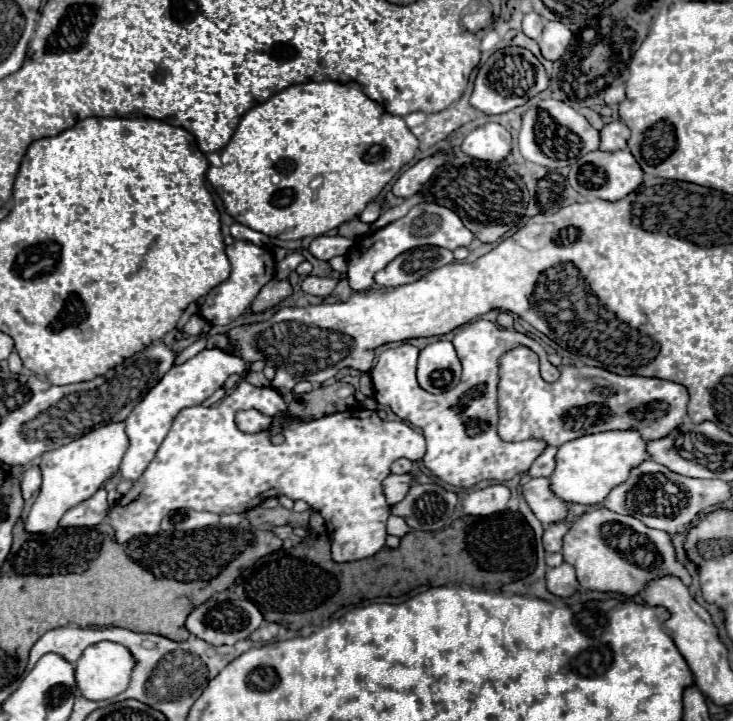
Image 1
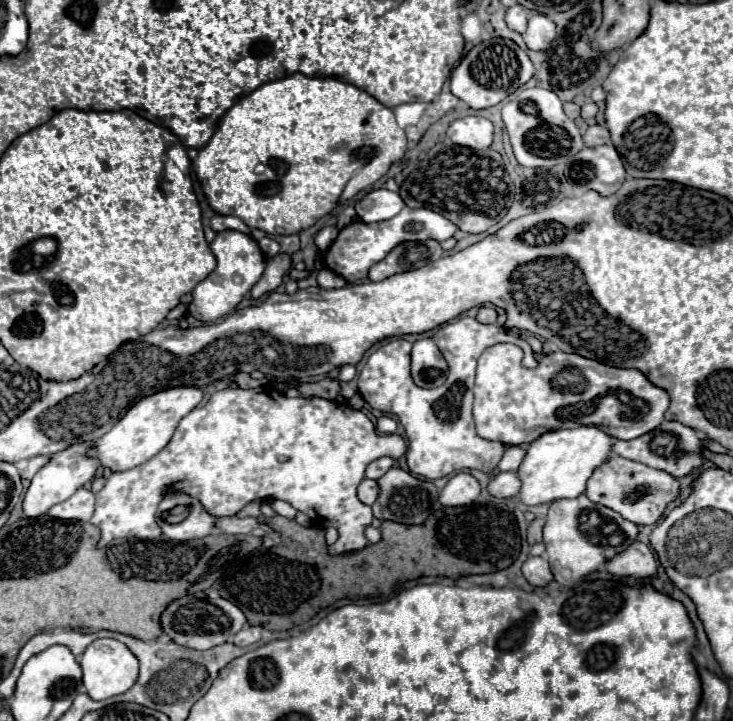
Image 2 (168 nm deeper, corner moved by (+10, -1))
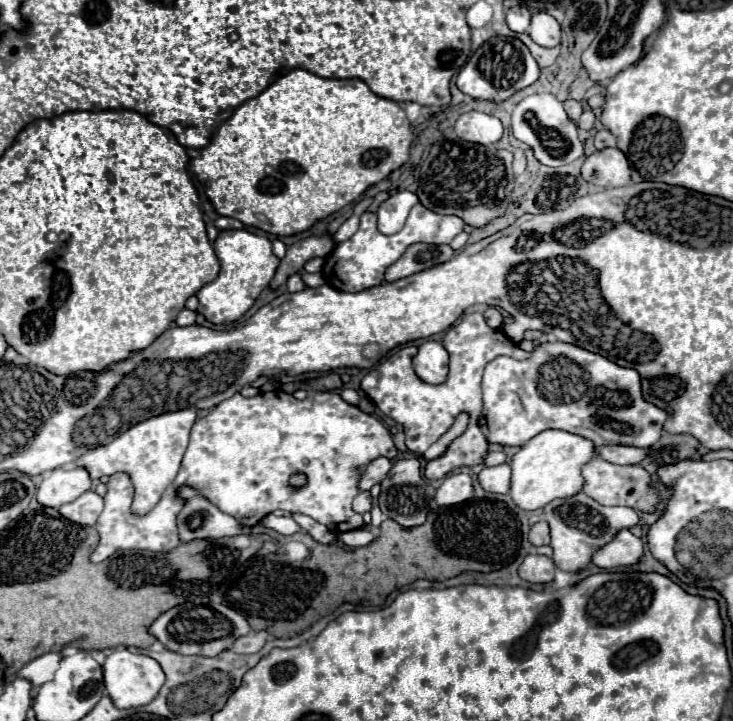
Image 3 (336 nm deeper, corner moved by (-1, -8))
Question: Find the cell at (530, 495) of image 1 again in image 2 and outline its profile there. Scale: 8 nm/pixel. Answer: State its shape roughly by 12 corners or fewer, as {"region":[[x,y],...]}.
{"region":[[496,473],[488,491],[500,499],[520,493],[516,473]]}

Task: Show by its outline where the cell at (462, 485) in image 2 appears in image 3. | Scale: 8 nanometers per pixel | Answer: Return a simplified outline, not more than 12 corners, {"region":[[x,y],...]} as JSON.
{"region":[[449,474],[435,490],[439,506],[473,498],[469,474]]}

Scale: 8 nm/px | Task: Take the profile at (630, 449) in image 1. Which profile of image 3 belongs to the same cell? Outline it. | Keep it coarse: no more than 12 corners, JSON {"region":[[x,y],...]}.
{"region":[[543,430],[509,460],[511,498],[537,510],[583,488],[593,442]]}

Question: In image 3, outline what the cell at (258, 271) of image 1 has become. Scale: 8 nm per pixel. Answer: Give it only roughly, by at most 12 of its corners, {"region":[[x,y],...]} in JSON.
{"region":[[221,230],[221,270],[197,292],[211,324],[253,306],[279,266],[269,238]]}

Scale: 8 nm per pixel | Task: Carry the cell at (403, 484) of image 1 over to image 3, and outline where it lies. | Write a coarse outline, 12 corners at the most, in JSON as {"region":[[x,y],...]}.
{"region":[[359,492],[353,500],[357,514],[371,510],[369,492]]}

